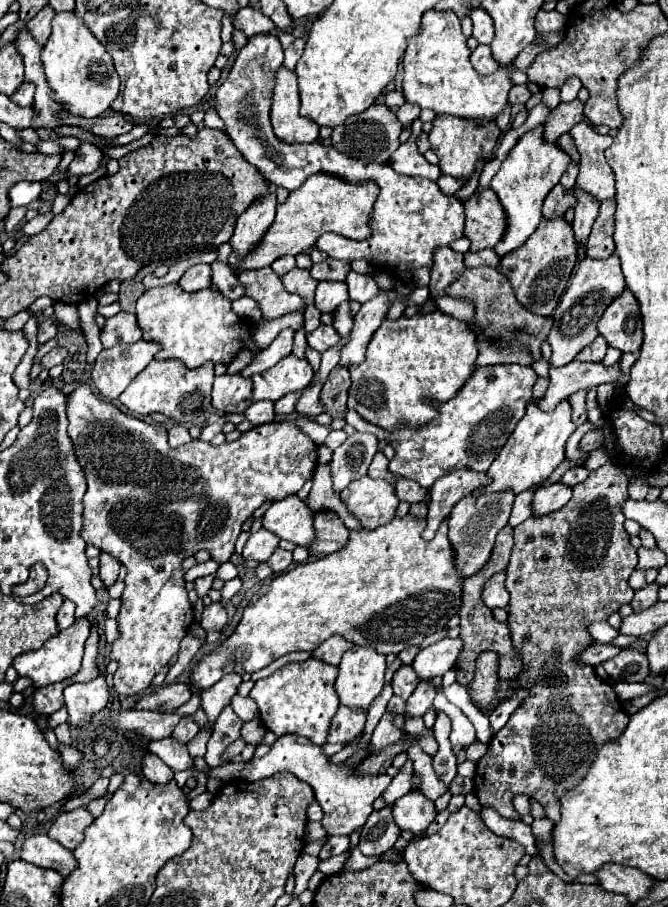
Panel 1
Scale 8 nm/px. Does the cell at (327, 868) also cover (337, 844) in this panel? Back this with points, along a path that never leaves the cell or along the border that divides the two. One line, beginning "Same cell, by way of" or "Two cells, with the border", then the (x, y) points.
Two cells, with the border (319, 861), (327, 860), (332, 856), (337, 856), (348, 851)

